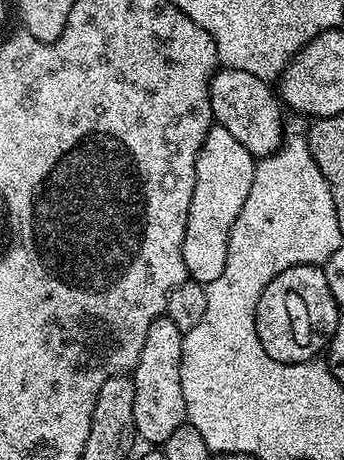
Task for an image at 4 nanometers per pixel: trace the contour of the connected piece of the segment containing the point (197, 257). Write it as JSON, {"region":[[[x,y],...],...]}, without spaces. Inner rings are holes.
{"region":[[[213,124],[206,132],[206,140],[202,140],[200,155],[196,161],[194,172],[194,196],[190,196],[190,212],[186,220],[186,236],[182,240],[182,256],[186,260],[186,268],[191,281],[207,284],[218,280],[226,268],[226,252],[230,232],[234,228],[234,220],[238,220],[238,212],[242,212],[242,204],[246,204],[246,196],[250,196],[250,184],[254,184],[254,172],[257,159],[238,140],[234,140],[226,128]]]}

